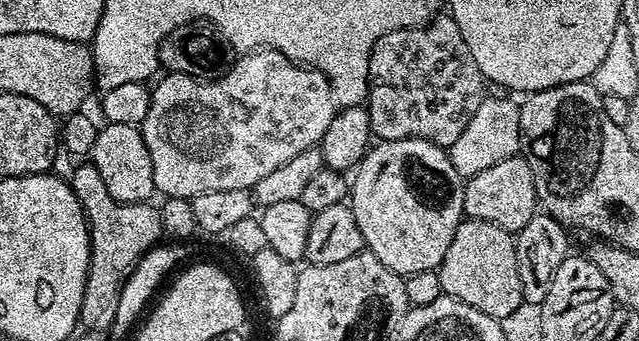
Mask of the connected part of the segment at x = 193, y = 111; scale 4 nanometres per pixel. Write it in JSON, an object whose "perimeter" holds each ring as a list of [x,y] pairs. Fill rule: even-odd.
{"perimeter":[[[252,49],[244,52],[240,57],[243,58],[240,61],[238,58],[222,77],[196,79],[184,73],[167,73],[154,82],[151,89],[149,115],[145,115],[141,128],[145,147],[149,147],[149,159],[153,159],[153,183],[156,194],[162,195],[164,198],[185,197],[190,199],[197,195],[205,195],[209,191],[254,190],[255,185],[261,183],[261,179],[265,179],[265,175],[269,175],[276,167],[285,167],[285,163],[289,163],[289,159],[294,159],[296,155],[301,155],[301,151],[316,148],[323,140],[325,131],[329,131],[329,123],[333,123],[337,106],[331,84],[328,83],[327,76],[321,71],[289,60],[280,49]]]}

